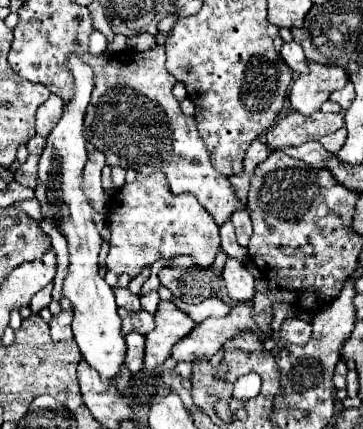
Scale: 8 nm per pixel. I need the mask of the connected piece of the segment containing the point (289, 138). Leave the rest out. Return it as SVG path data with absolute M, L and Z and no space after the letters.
M288 112L286 116L278 118L266 132L266 146L270 150L278 150L280 146L302 146L308 140L318 140L342 126L342 114L314 112L310 116L304 116L300 112Z

